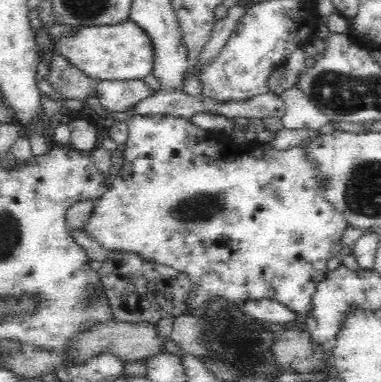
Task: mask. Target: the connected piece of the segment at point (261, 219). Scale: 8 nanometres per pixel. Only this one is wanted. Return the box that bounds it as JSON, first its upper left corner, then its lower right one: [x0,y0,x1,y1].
[80,114,348,316]

